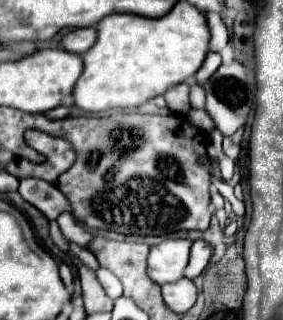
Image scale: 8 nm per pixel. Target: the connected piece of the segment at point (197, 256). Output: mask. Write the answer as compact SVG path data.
M196 240L192 244L192 248L190 248L190 264L186 266L184 276L190 278L190 280L200 276L202 270L208 266L210 258L212 258L212 246L208 242L204 242L204 240Z

